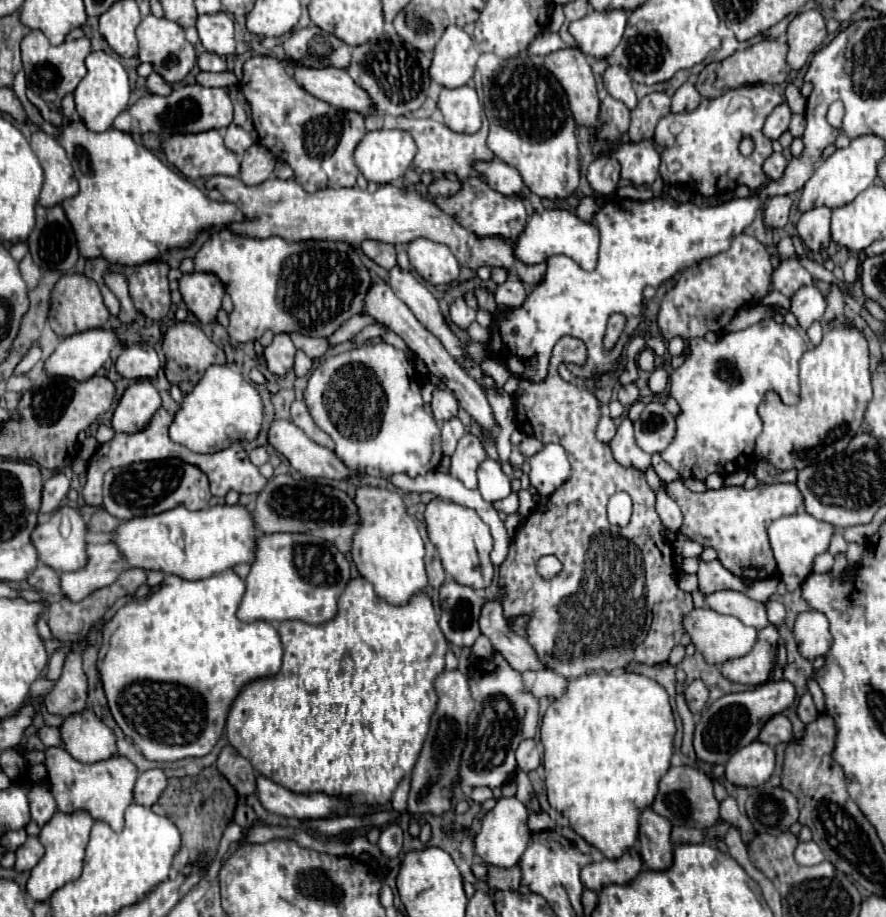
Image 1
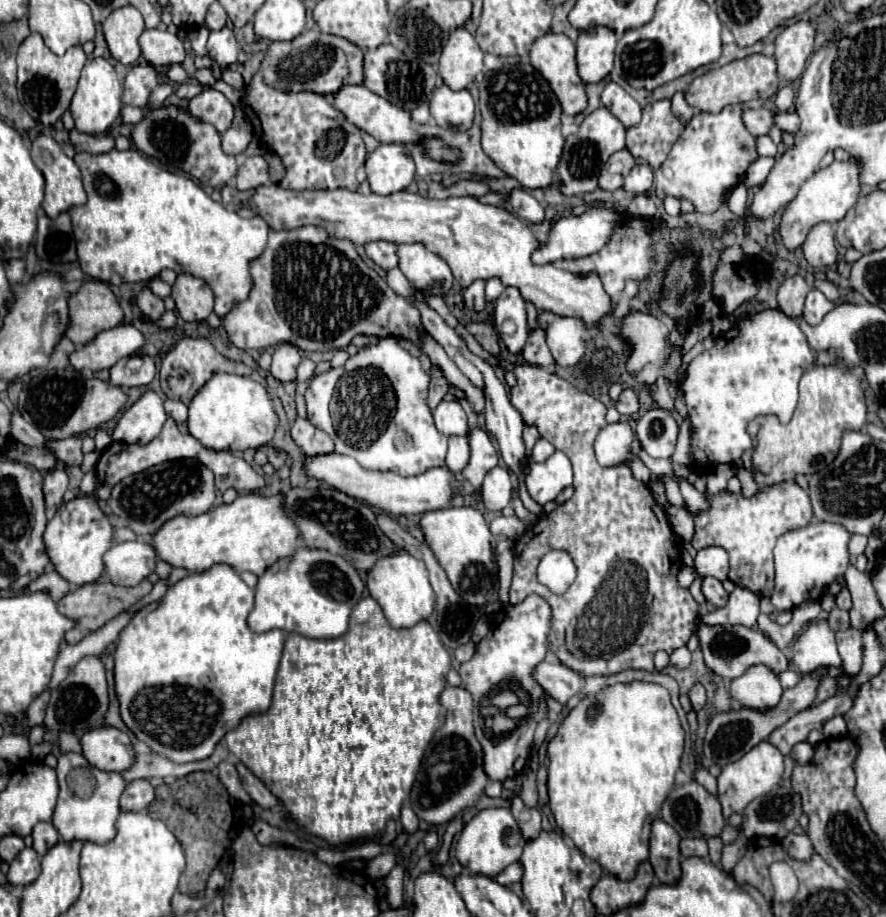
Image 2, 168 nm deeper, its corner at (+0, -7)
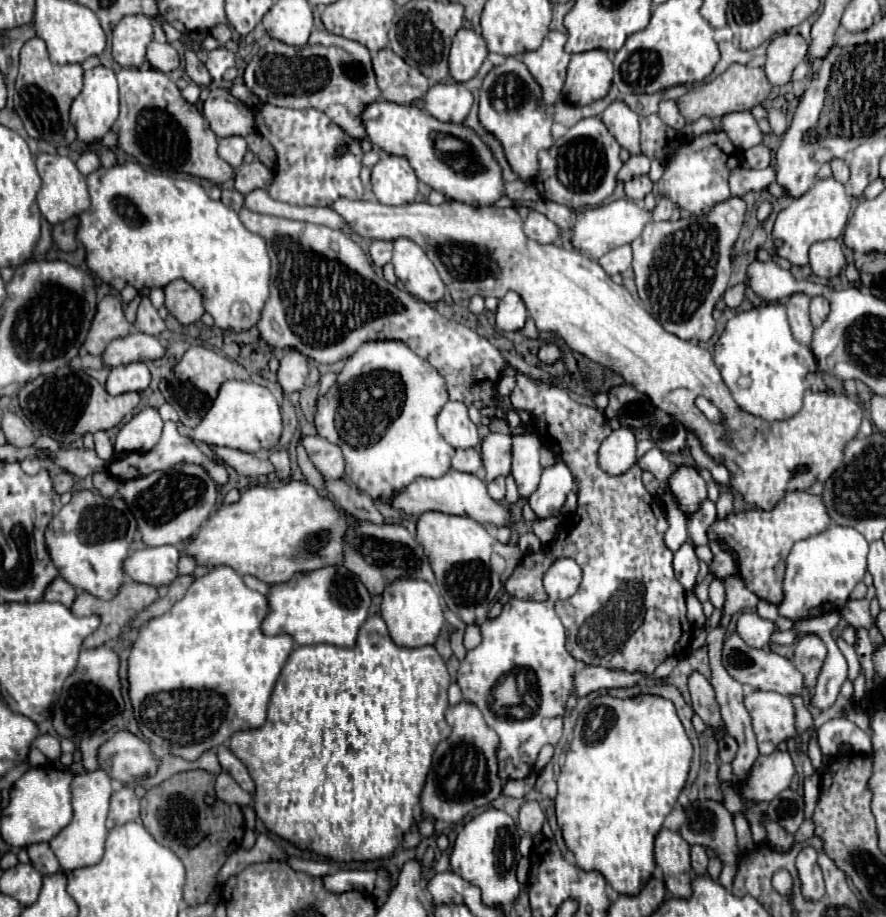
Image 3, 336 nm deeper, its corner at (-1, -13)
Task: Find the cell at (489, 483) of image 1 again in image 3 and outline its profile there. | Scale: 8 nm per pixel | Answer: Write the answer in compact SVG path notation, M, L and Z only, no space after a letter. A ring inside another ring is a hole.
M496 478L496 480L488 482L488 494L490 494L494 500L502 502L502 500L504 500L504 494L506 494L506 480L504 480L504 478Z

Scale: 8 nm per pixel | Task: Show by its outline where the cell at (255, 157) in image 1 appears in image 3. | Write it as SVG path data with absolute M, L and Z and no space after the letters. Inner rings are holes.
M254 160L252 164L244 164L236 172L236 190L242 192L242 194L248 194L248 192L252 192L256 188L266 190L272 180L274 180L272 170L268 170L262 162Z

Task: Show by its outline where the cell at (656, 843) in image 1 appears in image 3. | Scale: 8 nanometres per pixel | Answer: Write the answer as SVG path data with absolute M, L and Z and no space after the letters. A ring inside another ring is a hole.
M662 828L654 842L654 858L664 872L664 882L670 894L676 898L690 898L692 868L688 842L678 832Z

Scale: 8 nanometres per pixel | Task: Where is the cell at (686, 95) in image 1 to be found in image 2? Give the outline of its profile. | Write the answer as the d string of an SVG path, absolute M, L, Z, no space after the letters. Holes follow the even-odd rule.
M677 92L677 94L671 98L671 110L673 110L673 114L675 114L683 124L687 124L687 122L693 118L693 108L685 102L683 92Z

